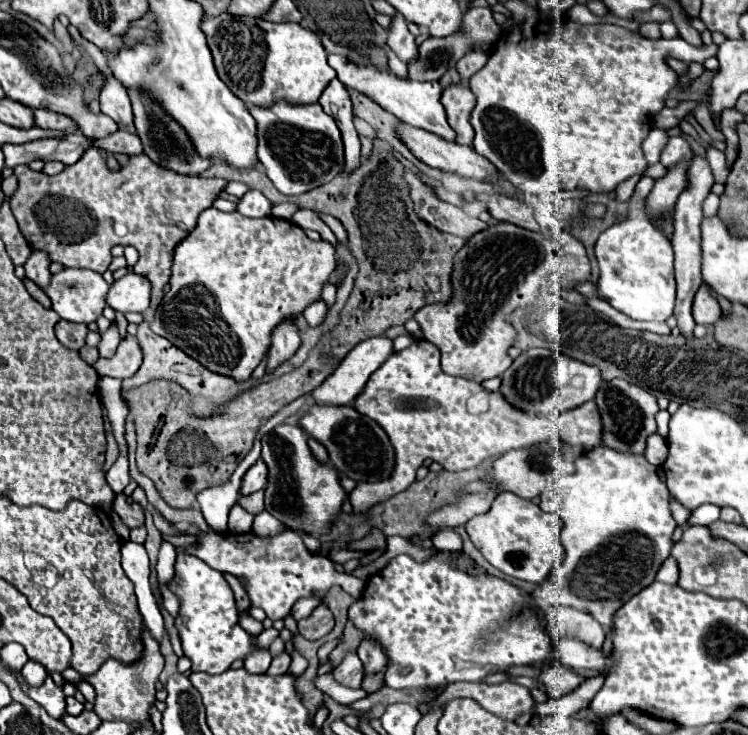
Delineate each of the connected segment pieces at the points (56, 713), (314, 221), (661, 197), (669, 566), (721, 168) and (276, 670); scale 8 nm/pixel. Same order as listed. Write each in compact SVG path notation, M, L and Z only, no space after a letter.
M14 672L14 674L16 674L16 678L20 680L24 692L26 692L32 700L36 700L42 708L46 708L46 712L48 712L52 718L62 718L62 716L66 714L66 702L64 702L62 688L58 688L50 676L44 680L42 686L30 688L30 686L26 686L26 682L22 680L22 676L20 676L18 672Z
M300 208L300 210L294 212L292 222L294 222L296 226L300 226L302 230L316 230L316 232L320 232L322 240L328 240L328 242L332 242L332 246L336 246L336 238L334 238L334 234L332 234L332 230L322 222L320 212L310 210L310 208Z
M682 162L674 168L668 168L668 174L664 178L656 180L652 192L648 194L648 204L650 204L650 210L654 216L674 208L678 194L686 186L686 178L684 178L686 168L688 168L688 162Z
M672 556L666 558L666 562L662 564L662 568L656 574L656 580L664 582L664 584L676 584L678 582L678 564Z
M710 147L706 152L715 182L724 184L730 172L724 152L714 147Z
M282 652L280 656L276 656L276 658L272 660L272 664L270 664L270 668L268 668L268 674L278 676L278 674L288 672L288 668L290 668L290 656L288 656L286 652Z

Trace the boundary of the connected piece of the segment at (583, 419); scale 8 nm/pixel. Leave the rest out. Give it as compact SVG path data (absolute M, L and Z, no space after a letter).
M414 340L408 348L390 354L390 358L376 372L372 372L364 390L356 396L354 408L360 410L360 414L376 420L386 430L394 448L392 474L380 482L358 482L356 488L350 492L350 502L356 512L366 512L372 504L386 500L396 492L406 490L416 478L418 466L422 466L426 460L434 460L442 464L446 470L464 470L464 468L474 468L488 458L502 456L508 450L520 450L524 446L534 446L552 440L568 442L568 446L572 446L578 452L590 452L602 444L602 432L604 432L600 422L600 412L594 400L586 402L584 406L566 410L558 416L516 410L504 398L504 394L490 392L480 382L460 376L446 376L440 370L440 350L428 340Z

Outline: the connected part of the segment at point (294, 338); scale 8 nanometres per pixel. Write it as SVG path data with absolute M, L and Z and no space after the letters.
M280 322L280 326L272 332L272 344L270 344L270 360L268 370L276 368L284 360L288 360L300 346L298 328L294 322Z

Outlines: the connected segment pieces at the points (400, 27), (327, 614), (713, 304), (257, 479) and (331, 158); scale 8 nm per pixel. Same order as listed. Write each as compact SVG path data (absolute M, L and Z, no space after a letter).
M398 12L394 16L394 22L388 30L388 46L392 48L392 52L404 62L414 62L416 60L416 54L418 54L418 44L416 44L416 38L410 34L408 26L406 26L406 18Z
M320 604L312 612L312 616L308 616L308 618L304 618L300 622L300 632L304 634L304 638L314 638L314 640L316 638L322 638L333 628L334 616L332 616L332 612L324 604Z
M702 284L700 290L696 292L694 306L692 306L692 314L694 314L696 324L704 324L704 326L714 326L718 322L718 318L722 316L720 304L712 296L708 284Z
M256 462L256 464L252 464L250 468L248 468L248 472L246 472L246 476L242 478L242 488L240 488L240 492L242 494L252 494L252 492L256 492L256 490L262 490L264 486L266 486L266 480L268 480L268 474L266 474L268 470L266 470L266 464L264 462Z
M278 102L272 108L250 106L258 122L258 160L282 194L304 194L330 182L344 168L344 142L334 118L320 104L292 106Z

